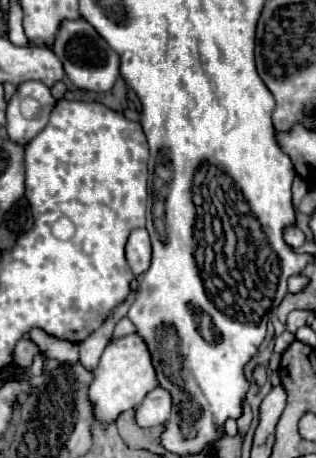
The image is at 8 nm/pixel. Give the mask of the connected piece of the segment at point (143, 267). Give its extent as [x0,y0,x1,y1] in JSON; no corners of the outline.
[126,228,152,276]

